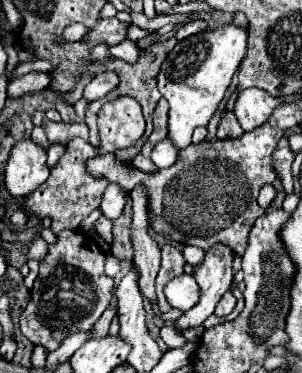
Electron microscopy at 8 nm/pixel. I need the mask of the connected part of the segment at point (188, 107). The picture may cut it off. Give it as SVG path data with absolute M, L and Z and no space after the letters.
M225 24L217 30L205 30L191 38L177 42L169 52L159 72L159 92L169 102L169 132L167 138L175 148L183 150L191 144L191 134L197 126L207 126L215 114L233 74L241 66L247 48L247 30Z

